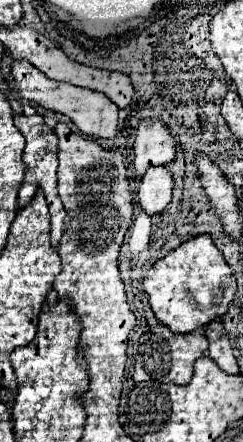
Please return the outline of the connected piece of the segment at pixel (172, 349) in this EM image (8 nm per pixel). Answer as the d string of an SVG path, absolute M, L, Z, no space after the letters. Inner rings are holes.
M158 325L154 331L144 333L140 337L138 351L134 355L134 381L146 381L146 375L150 375L152 381L160 383L174 383L174 385L188 385L194 371L194 361L202 357L208 349L208 339L200 333L188 333L188 335L176 335L168 327Z

